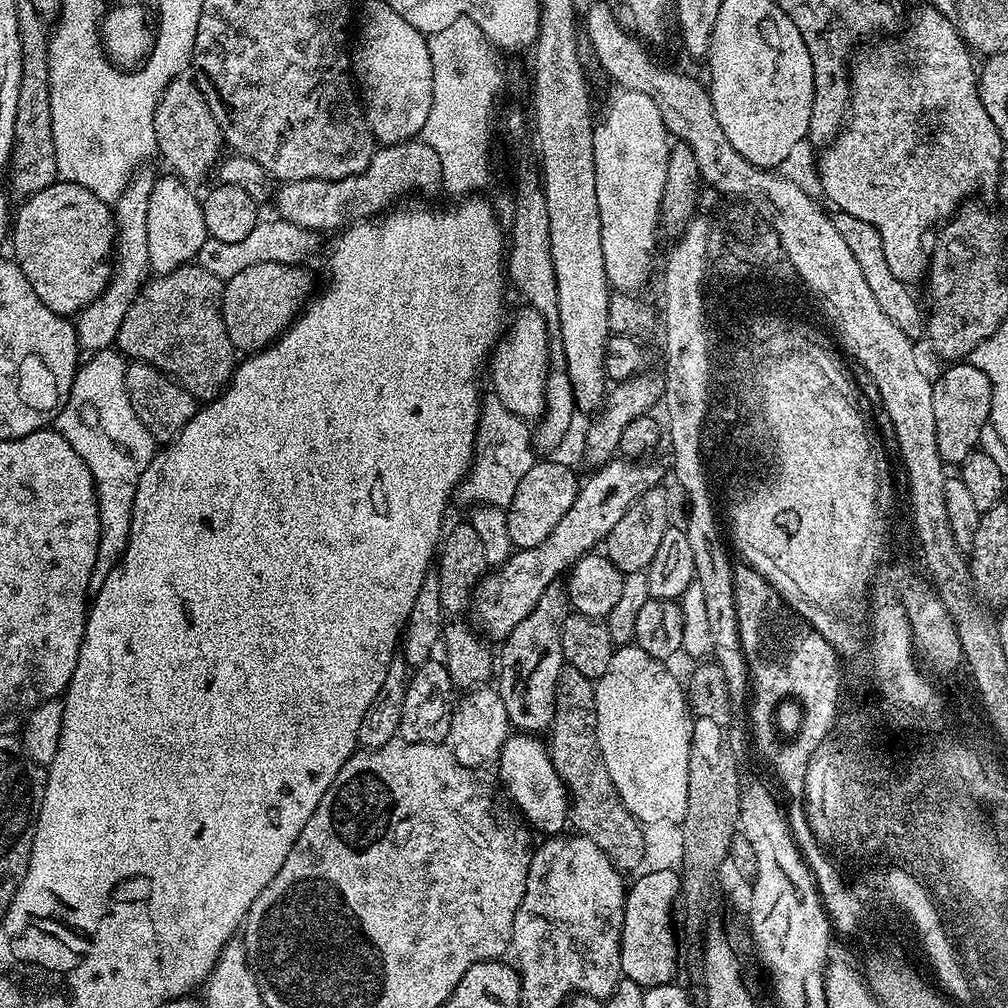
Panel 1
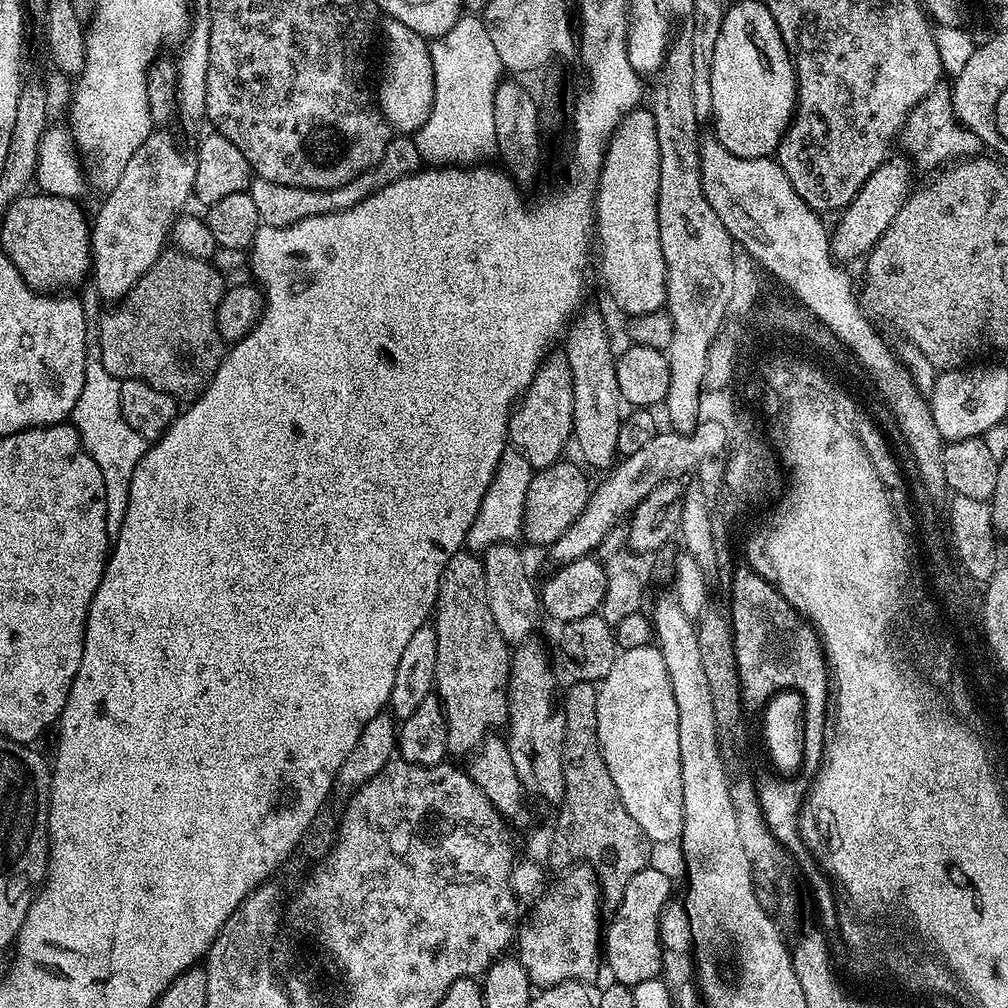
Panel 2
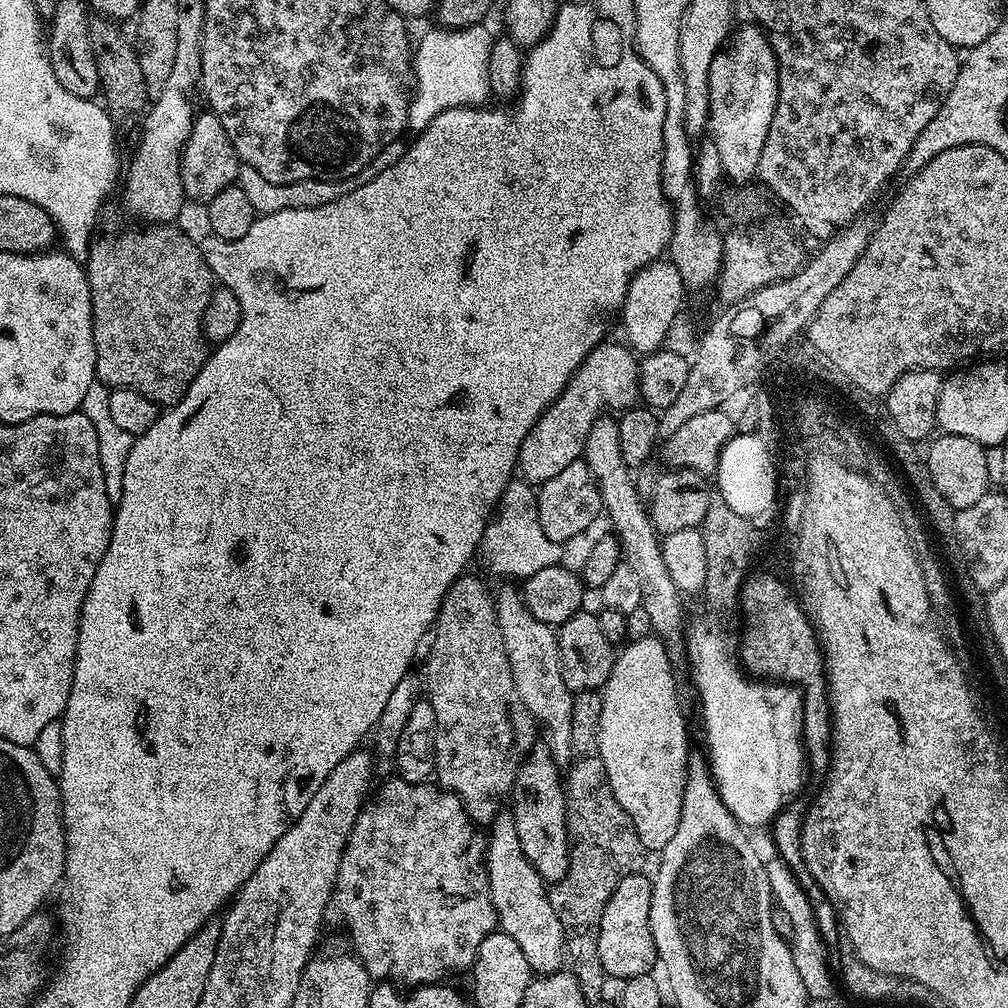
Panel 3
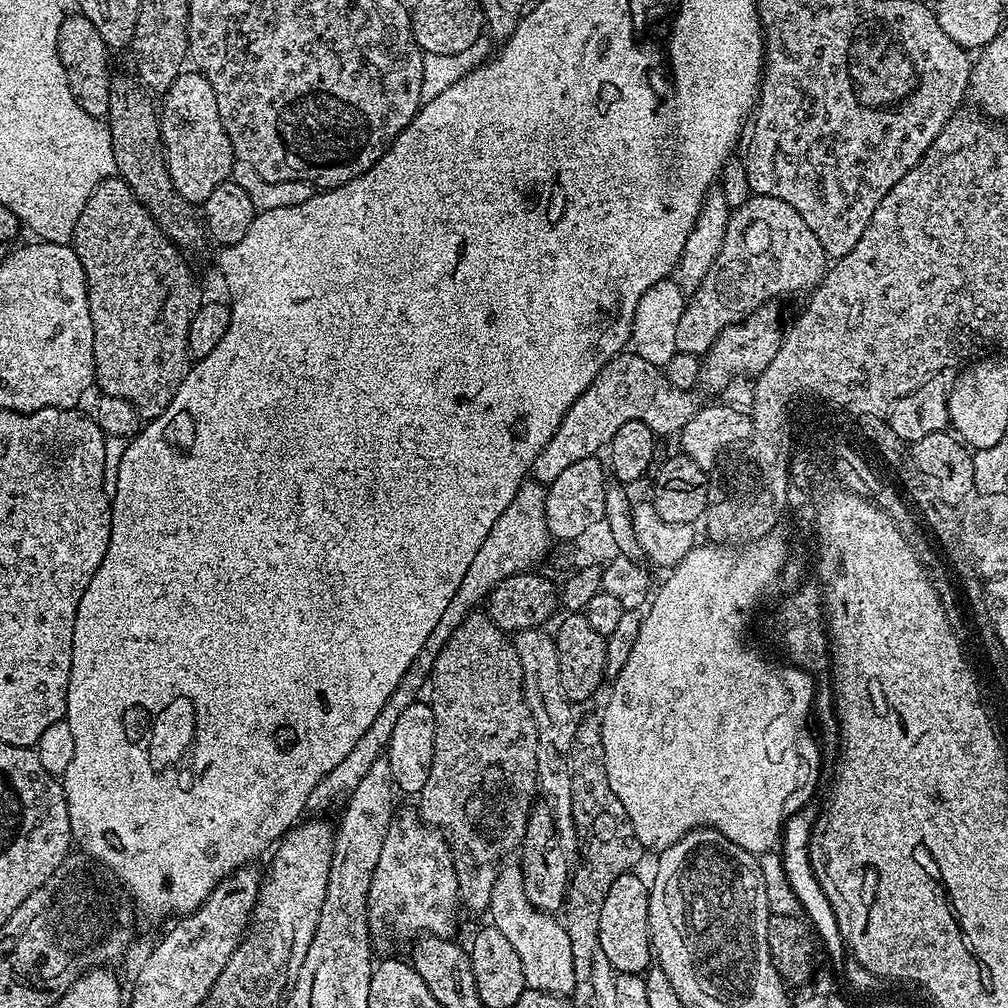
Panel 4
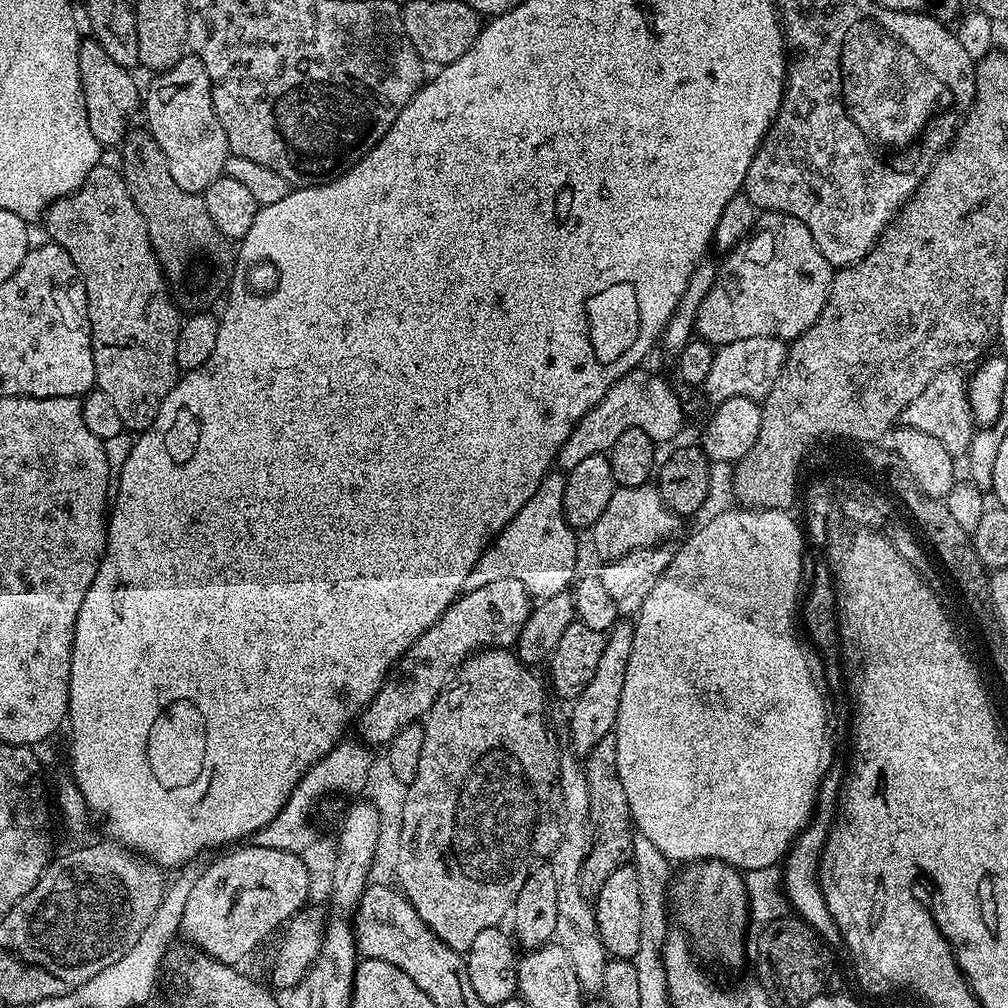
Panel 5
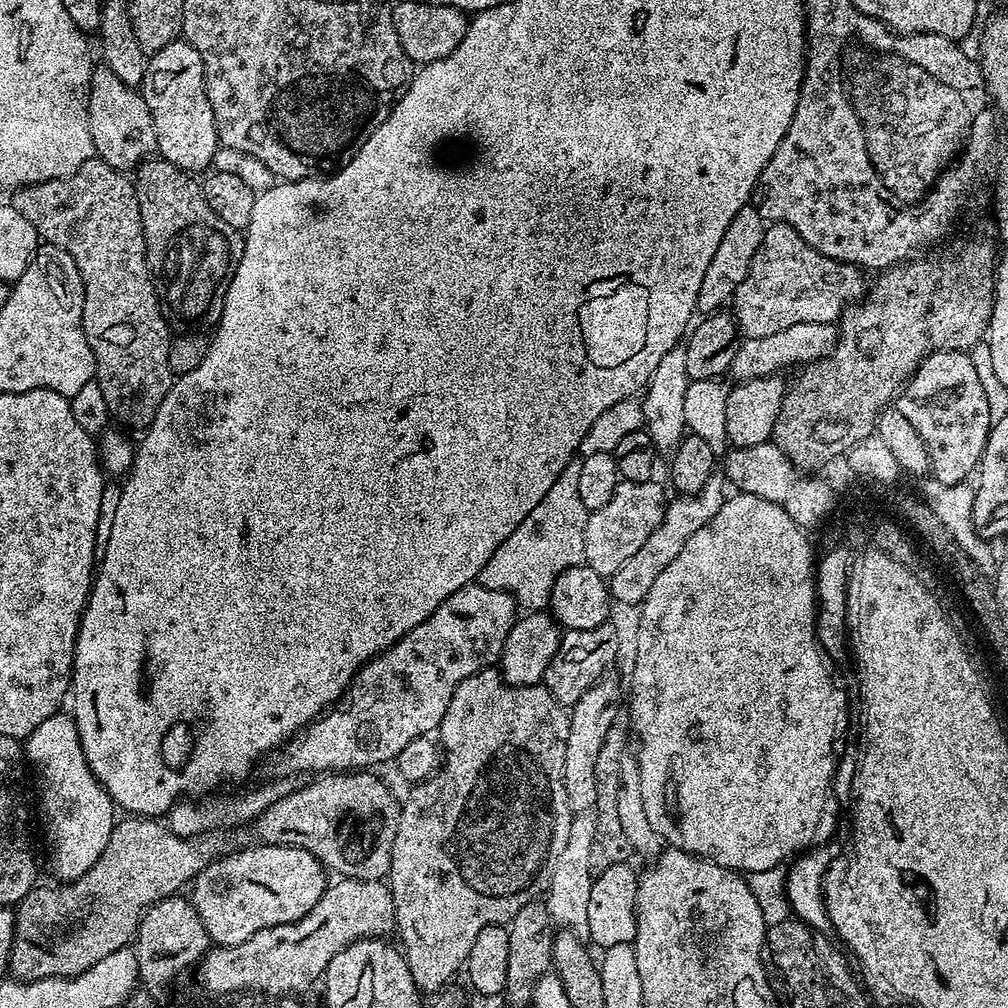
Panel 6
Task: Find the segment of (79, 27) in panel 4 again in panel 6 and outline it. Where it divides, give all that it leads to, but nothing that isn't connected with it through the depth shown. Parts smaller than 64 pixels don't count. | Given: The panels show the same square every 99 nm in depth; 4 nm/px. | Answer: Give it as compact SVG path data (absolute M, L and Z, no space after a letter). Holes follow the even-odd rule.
M107 66L92 69L88 91L88 121L92 137L92 151L111 168L132 170L156 152L154 118L150 106L146 106L143 95L137 89L126 86L114 70Z

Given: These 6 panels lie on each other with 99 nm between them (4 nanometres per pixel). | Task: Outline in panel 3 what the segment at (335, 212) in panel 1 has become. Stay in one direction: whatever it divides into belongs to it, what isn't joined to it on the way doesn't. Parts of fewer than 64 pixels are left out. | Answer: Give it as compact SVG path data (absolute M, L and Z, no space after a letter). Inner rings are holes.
M403 139L390 142L363 170L345 180L303 180L289 184L275 184L270 182L270 178L262 178L262 174L258 174L258 170L254 170L248 164L241 163L240 172L236 176L236 184L246 194L254 212L262 216L278 214L278 210L290 210L291 208L302 210L314 206L326 206L326 202L334 202L346 194L350 194L350 190L370 182L370 178L382 174L382 170L390 170L390 166L394 166L394 162L398 162L398 158L402 158L405 147L406 144Z

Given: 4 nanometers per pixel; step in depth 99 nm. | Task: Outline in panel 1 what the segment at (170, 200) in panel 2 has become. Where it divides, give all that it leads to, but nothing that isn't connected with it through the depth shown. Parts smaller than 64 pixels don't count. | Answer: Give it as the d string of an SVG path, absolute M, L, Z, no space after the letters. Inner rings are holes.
M148 168L139 169L133 176L122 198L114 205L116 218L116 247L112 265L112 279L94 302L87 304L75 317L76 339L85 353L91 354L115 345L116 335L122 326L122 320L136 300L142 285L149 279L150 246L146 246L146 212L149 210L149 196L156 181Z

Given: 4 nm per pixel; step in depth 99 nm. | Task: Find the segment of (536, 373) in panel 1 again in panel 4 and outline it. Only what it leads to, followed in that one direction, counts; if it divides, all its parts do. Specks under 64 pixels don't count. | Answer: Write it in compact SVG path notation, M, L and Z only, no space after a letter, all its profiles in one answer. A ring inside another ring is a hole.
M633 350L621 352L601 370L594 382L590 382L574 406L566 410L554 438L550 438L538 458L534 458L531 479L544 485L552 484L554 478L558 478L562 470L574 466L574 462L603 453L625 422L641 420L658 438L675 437L702 407L702 400L696 395L695 391L670 386L660 366L651 365Z

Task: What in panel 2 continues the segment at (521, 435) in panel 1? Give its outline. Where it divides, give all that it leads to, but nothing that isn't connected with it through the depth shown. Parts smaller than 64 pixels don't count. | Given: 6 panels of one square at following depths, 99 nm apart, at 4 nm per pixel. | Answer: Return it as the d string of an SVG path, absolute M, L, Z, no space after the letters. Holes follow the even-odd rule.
M504 451L502 458L498 462L498 466L496 467L494 478L486 490L486 498L482 498L482 506L478 510L478 514L474 518L474 522L468 531L468 538L466 541L467 551L483 554L490 546L494 546L495 544L506 544L521 539L524 530L524 503L526 502L526 490L530 490L530 482L532 481L533 475L534 470L530 466L530 462L520 453L520 451Z

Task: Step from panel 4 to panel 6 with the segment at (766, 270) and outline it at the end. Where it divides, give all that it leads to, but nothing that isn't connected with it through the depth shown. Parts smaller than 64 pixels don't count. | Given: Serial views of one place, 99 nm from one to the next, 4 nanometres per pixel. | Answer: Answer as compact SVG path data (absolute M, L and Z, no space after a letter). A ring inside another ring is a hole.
M771 223L762 247L732 295L730 304L737 331L745 339L770 337L803 322L835 323L849 302L859 301L866 290L863 271L855 264L826 258L788 224Z

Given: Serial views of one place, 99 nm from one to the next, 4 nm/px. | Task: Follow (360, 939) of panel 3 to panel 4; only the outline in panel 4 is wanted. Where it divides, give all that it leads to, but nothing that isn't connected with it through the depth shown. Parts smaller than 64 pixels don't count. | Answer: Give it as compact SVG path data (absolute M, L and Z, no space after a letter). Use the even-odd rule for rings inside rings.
M397 811L382 842L382 854L378 857L378 866L374 866L372 885L368 891L368 926L373 937L380 938L387 928L393 928L400 936L416 932L415 934L451 937L456 928L459 899L460 883L452 861L452 849L448 847L444 833L425 824L415 811Z

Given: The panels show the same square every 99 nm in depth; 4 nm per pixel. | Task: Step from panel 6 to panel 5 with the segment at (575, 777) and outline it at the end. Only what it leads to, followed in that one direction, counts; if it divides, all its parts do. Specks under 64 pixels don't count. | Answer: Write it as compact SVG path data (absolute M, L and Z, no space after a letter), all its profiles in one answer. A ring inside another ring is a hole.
M617 622L607 633L594 678L586 682L586 690L582 690L582 694L578 694L570 704L572 713L568 716L568 736L572 739L571 751L577 757L587 756L598 742L609 739L616 727L618 702L622 702L622 685L626 682L626 666L630 666L630 650L634 650L634 627L631 623Z

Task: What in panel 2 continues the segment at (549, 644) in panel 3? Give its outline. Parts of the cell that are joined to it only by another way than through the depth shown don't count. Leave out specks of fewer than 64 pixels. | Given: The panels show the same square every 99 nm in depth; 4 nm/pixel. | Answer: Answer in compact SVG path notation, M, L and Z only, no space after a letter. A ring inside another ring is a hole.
M515 543L495 544L482 554L486 570L486 598L490 602L490 614L498 622L502 638L510 646L520 646L536 628L536 608L538 612L538 588L528 577L528 564Z

